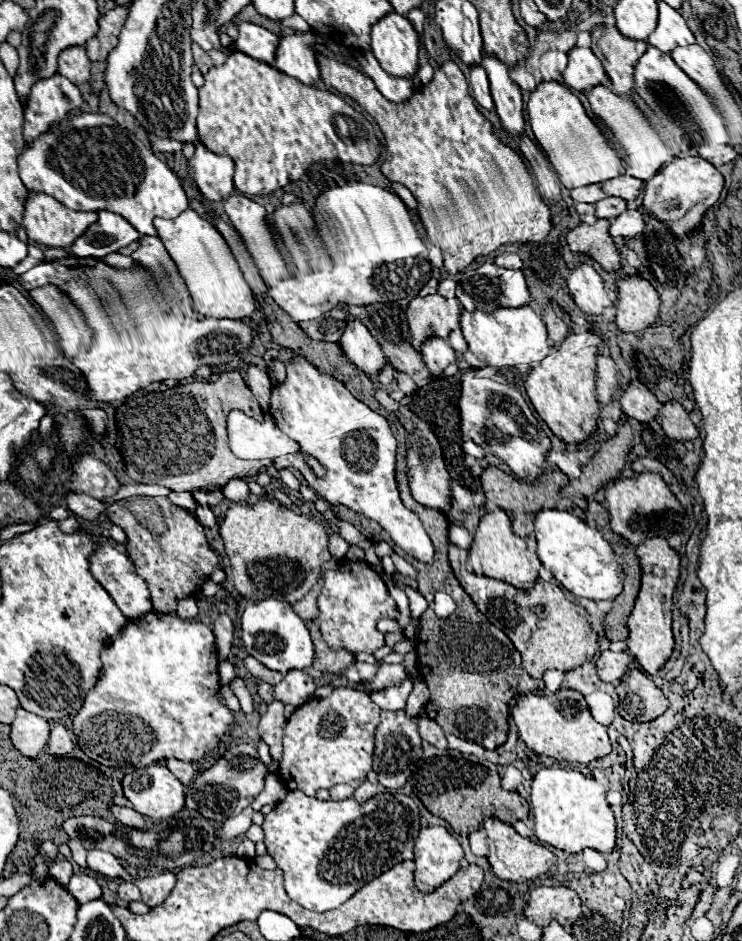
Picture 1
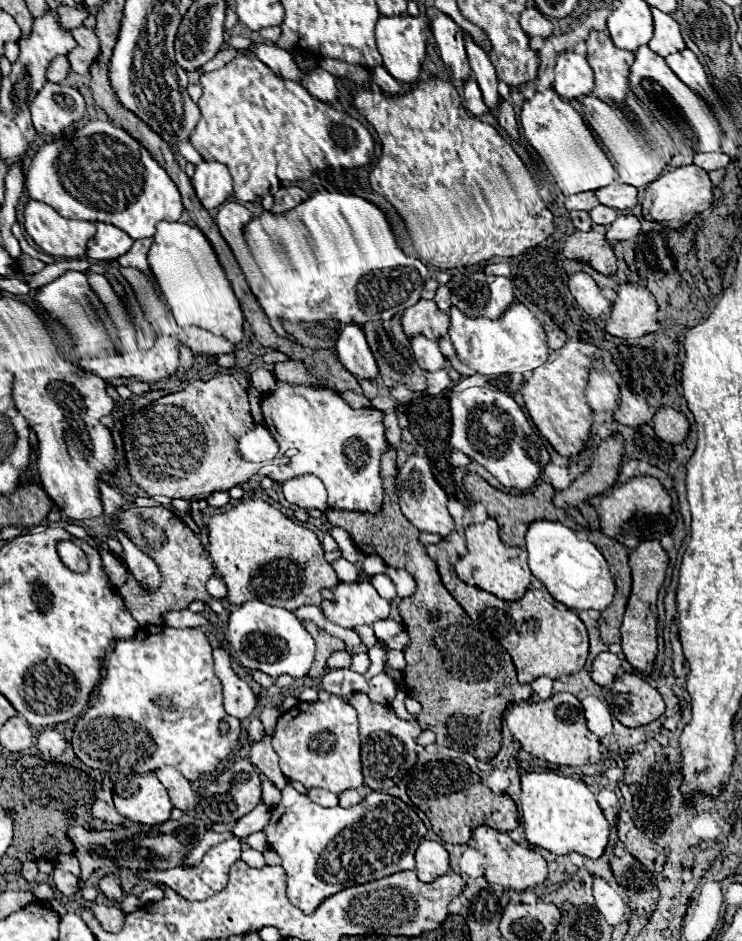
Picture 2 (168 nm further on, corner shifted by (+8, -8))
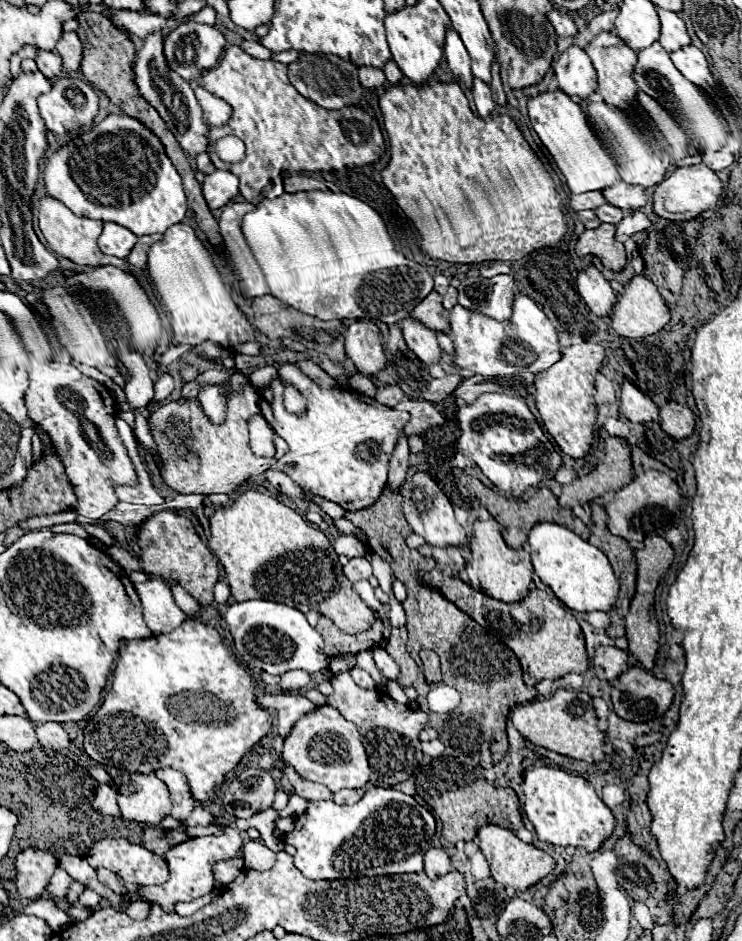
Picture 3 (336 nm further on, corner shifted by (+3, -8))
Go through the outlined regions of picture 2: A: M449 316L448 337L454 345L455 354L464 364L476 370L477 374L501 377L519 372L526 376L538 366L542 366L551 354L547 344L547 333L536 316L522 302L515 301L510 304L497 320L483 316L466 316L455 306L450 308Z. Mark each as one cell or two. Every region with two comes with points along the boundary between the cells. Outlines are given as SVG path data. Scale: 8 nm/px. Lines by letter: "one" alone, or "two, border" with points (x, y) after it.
A: one

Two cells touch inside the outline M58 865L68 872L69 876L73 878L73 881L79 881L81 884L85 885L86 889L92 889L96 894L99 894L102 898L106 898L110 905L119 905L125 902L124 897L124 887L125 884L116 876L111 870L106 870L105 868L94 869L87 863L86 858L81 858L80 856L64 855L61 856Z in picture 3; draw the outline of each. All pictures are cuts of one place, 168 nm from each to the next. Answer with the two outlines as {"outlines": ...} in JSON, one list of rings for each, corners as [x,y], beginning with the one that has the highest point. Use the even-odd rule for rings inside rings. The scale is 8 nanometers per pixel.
{"outlines":[[[[64,855],[61,856],[58,865],[68,872],[73,881],[79,881],[85,885],[86,889],[92,889],[102,898],[106,898],[110,905],[119,905],[125,902],[122,895],[117,895],[112,891],[108,891],[107,886],[99,881],[97,871],[87,863],[86,858],[80,856]]],[[[98,868],[96,871],[99,881],[107,886],[108,891],[112,891],[117,895],[124,894],[125,884],[120,880],[119,876],[116,876],[114,872],[105,868]]]]}

